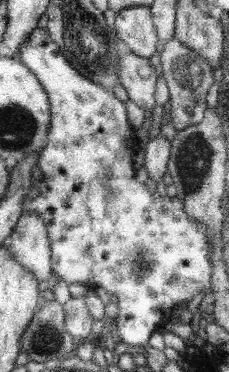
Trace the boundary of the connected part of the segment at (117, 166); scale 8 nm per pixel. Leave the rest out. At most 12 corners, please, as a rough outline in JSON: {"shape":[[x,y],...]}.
{"shape":[[38,27],[52,274],[144,347],[213,292],[207,226],[135,180],[125,103]]}

